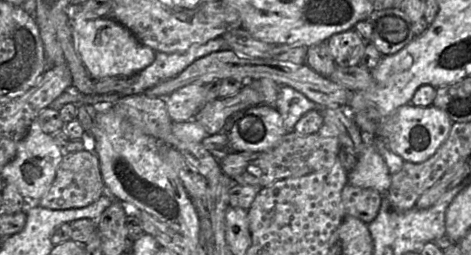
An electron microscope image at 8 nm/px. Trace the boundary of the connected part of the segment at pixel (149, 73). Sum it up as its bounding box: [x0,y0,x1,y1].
[123,36,227,96]

